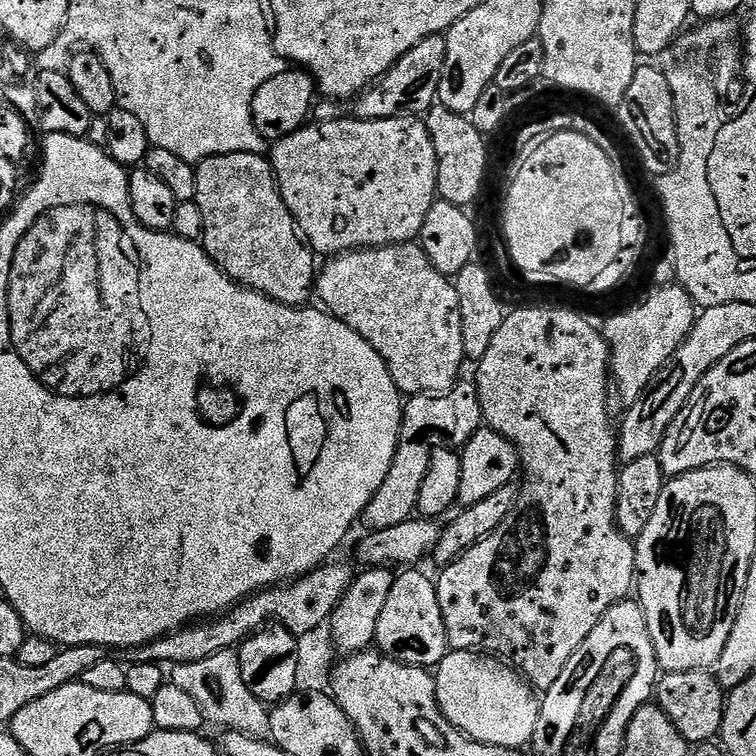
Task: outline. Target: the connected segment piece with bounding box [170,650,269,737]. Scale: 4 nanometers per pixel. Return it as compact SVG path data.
M235 651L210 654L210 658L202 658L198 662L175 665L171 669L170 680L180 689L186 690L194 702L198 702L205 717L224 716L220 720L221 729L258 737L267 733L269 709L258 698L254 698L250 690L246 690L246 682L242 682L240 673L240 658Z

